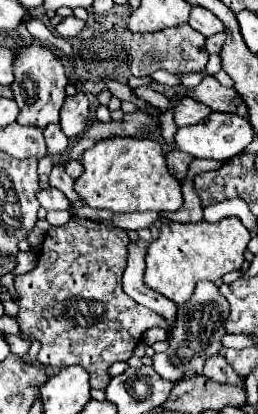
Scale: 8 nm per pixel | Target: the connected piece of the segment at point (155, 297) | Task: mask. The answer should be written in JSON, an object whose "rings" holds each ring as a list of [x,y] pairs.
{"rings":[[[140,239],[136,245],[130,243],[130,253],[128,253],[128,267],[124,271],[124,291],[138,303],[150,307],[152,311],[160,313],[168,321],[168,335],[170,327],[174,327],[174,315],[178,311],[178,305],[174,305],[170,299],[164,295],[152,291],[150,287],[144,285],[142,275],[144,275],[144,253],[146,243]]]}

